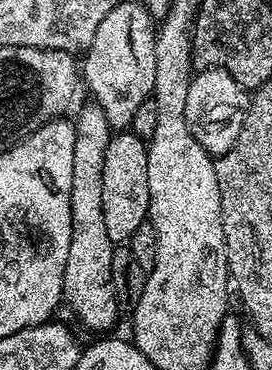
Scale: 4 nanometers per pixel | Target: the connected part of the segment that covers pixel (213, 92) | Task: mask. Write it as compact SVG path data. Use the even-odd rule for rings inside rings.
M217 67L196 71L190 81L190 93L186 93L186 125L190 125L194 141L198 141L198 145L213 157L226 154L234 141L238 141L238 133L242 133L249 98L250 92L238 85L230 73Z

